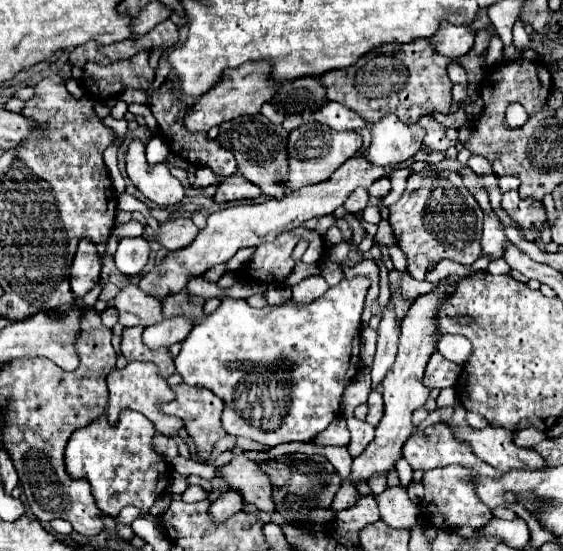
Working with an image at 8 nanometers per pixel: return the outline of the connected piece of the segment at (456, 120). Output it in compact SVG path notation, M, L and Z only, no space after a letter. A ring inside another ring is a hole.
M459 110L459 112L455 112L453 116L445 116L445 114L441 114L441 112L429 112L429 116L433 116L437 122L441 122L443 126L461 126L463 122L465 122L465 118L463 118L463 110Z

